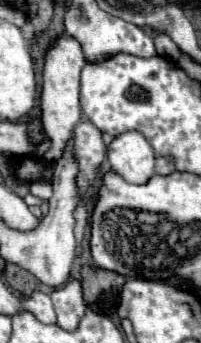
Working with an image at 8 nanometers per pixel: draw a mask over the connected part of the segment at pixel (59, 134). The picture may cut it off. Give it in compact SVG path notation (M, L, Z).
M62 35L58 37L48 49L46 49L46 57L44 57L44 85L42 85L42 125L46 135L52 139L52 147L50 151L42 157L42 161L46 165L52 165L54 161L60 159L62 149L66 145L66 141L72 137L72 131L76 127L76 123L80 121L80 71L84 67L86 59L82 53L82 47L76 39Z

